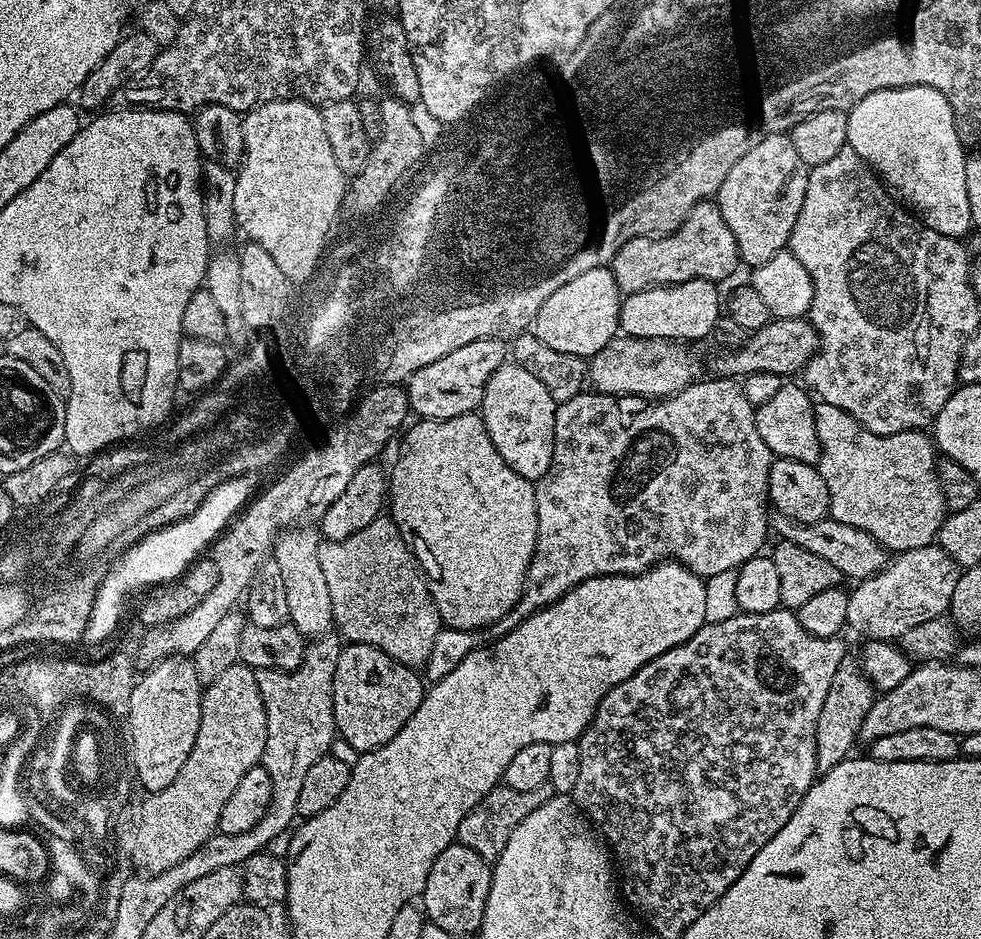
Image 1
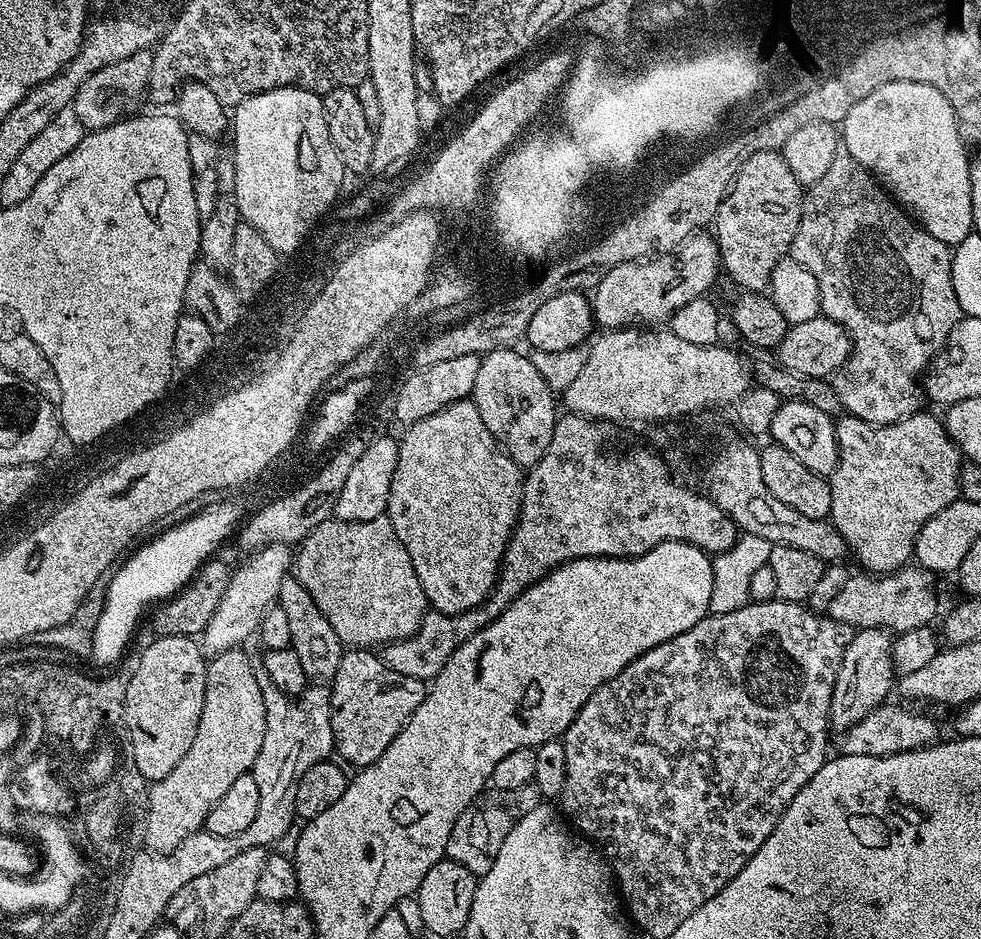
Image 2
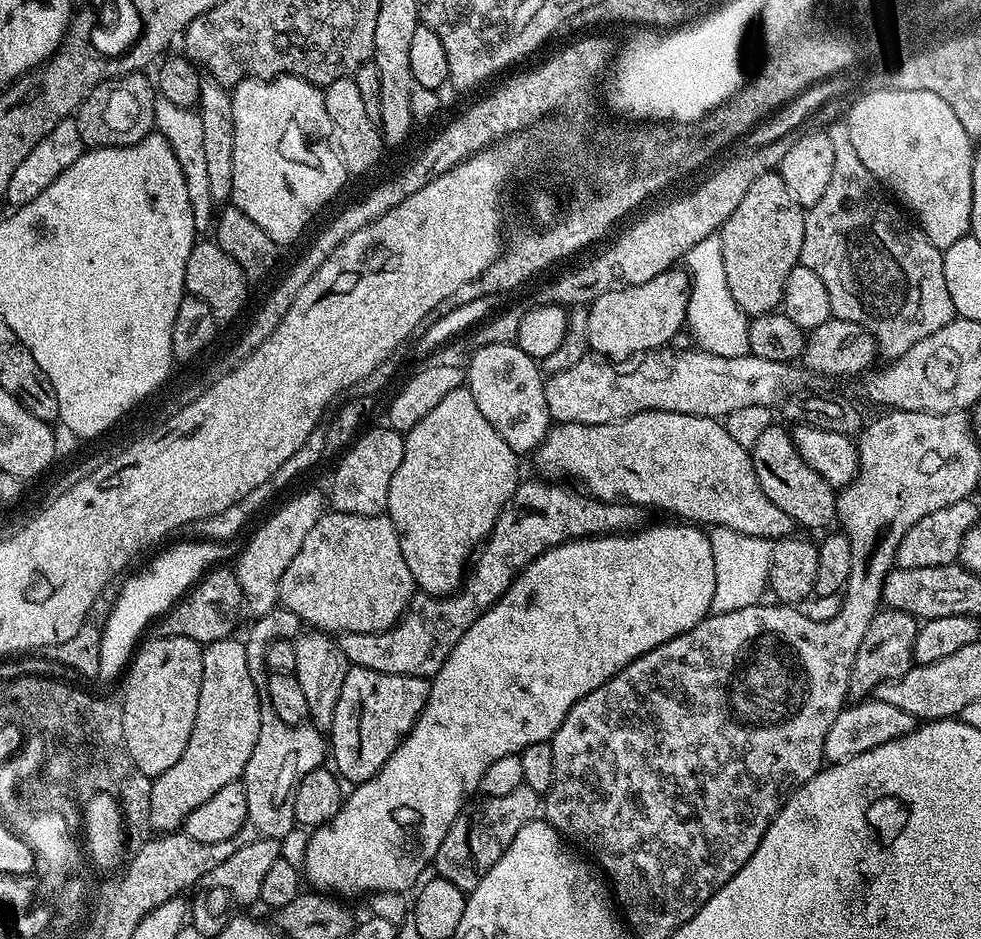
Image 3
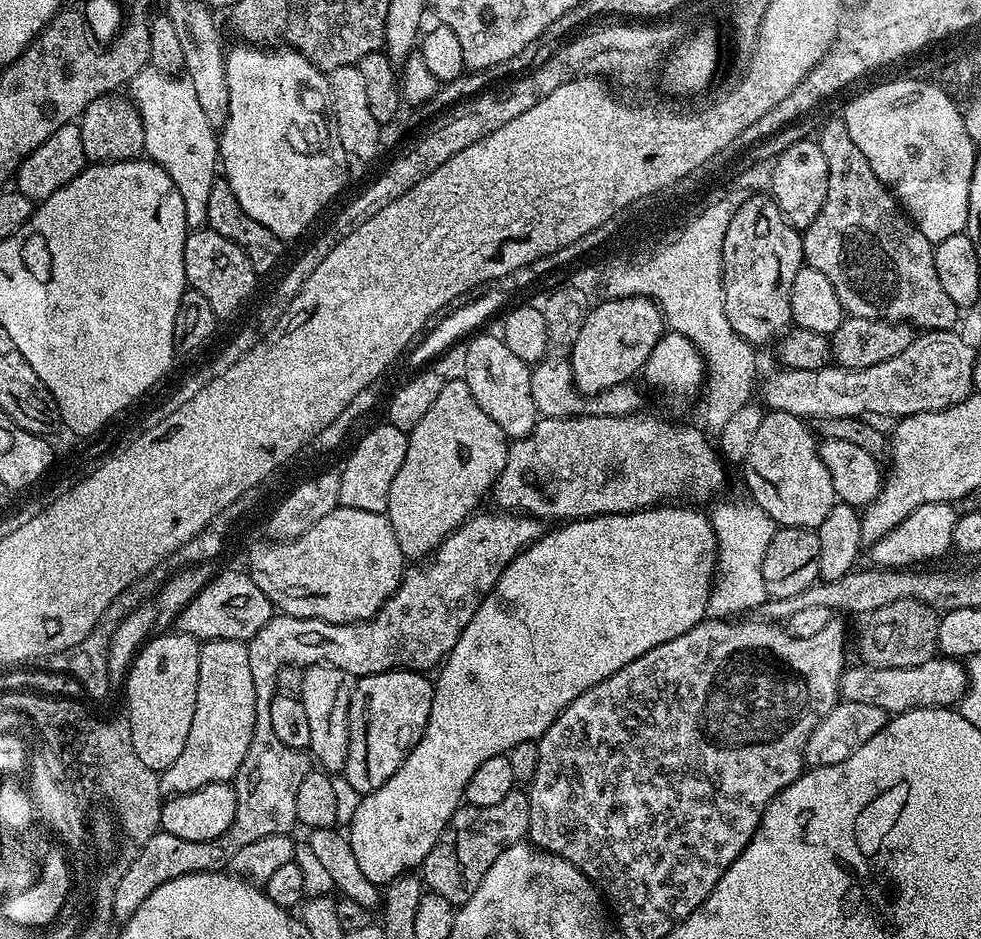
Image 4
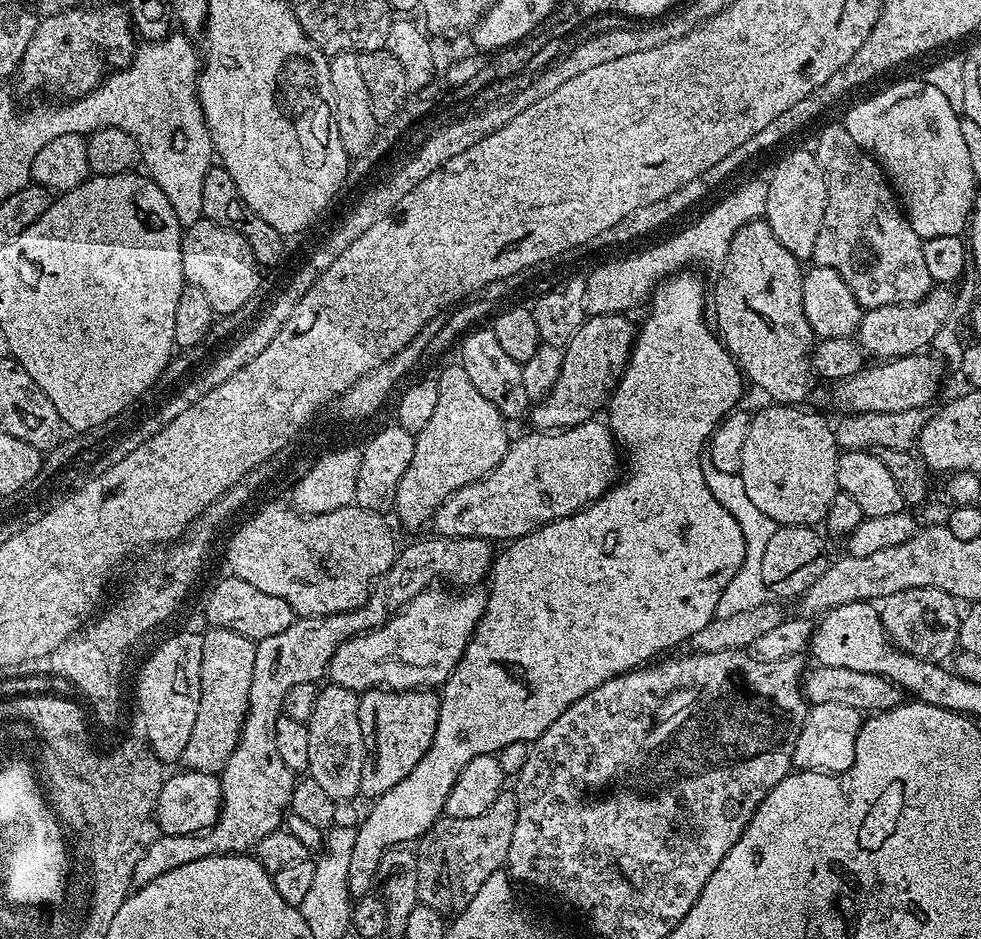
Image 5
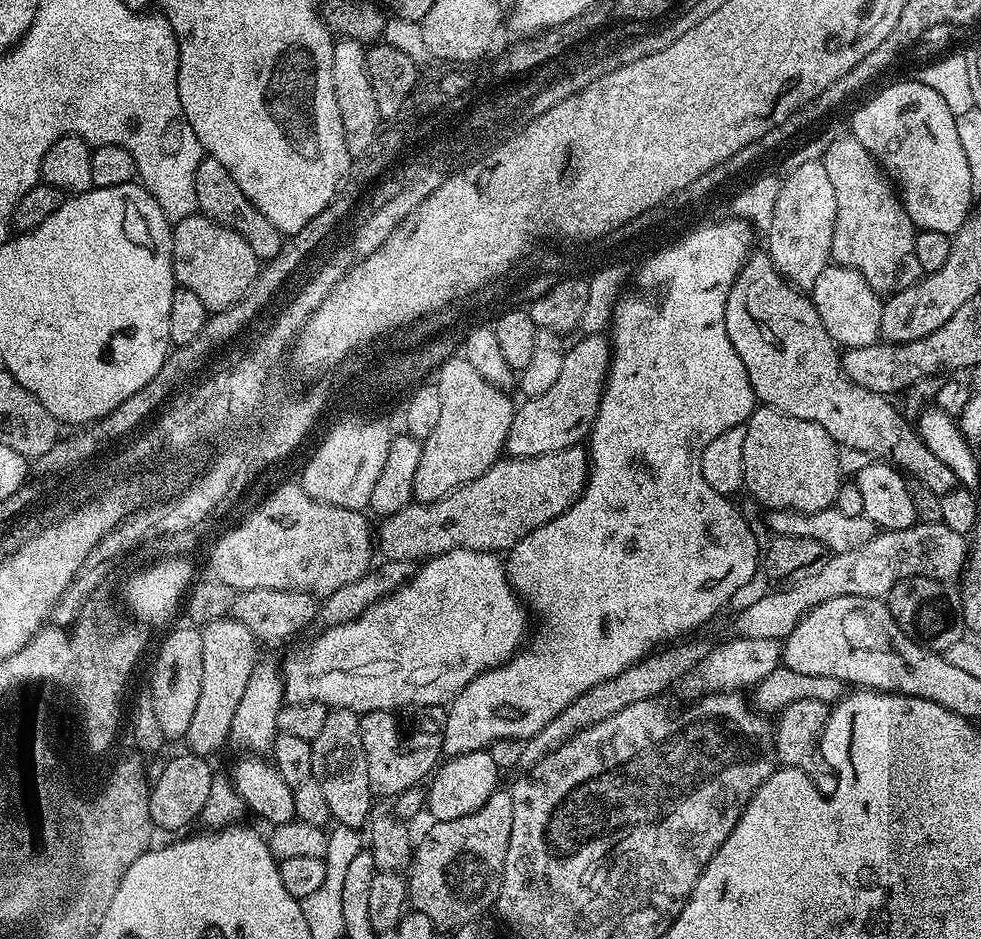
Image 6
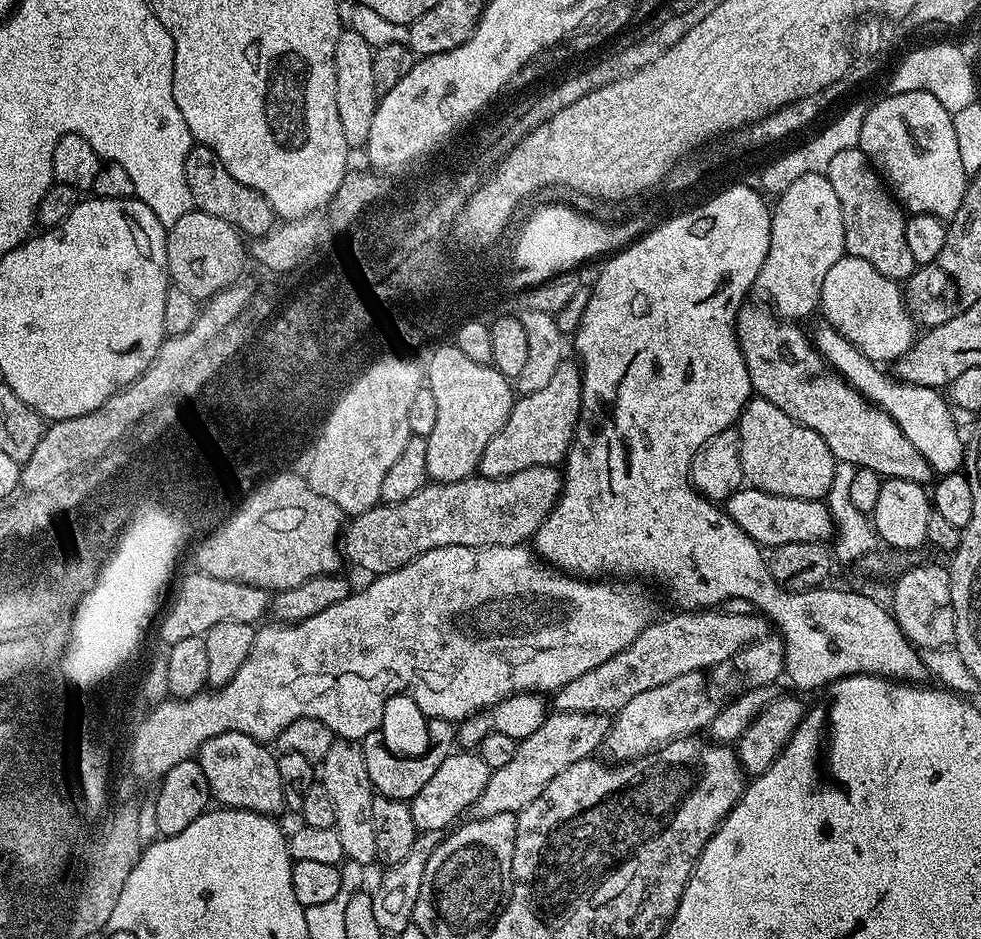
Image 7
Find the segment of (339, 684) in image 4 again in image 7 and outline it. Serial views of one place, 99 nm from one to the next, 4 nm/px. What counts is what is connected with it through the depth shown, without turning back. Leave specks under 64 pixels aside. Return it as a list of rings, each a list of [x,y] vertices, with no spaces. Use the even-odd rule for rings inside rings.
[[[333,739],[330,750],[326,750],[323,760],[319,761],[318,780],[323,784],[326,794],[330,794],[330,802],[334,802],[335,829],[342,842],[345,857],[361,866],[373,863],[376,860],[372,809],[374,789],[370,782],[370,774],[366,774],[363,747],[356,742]]]

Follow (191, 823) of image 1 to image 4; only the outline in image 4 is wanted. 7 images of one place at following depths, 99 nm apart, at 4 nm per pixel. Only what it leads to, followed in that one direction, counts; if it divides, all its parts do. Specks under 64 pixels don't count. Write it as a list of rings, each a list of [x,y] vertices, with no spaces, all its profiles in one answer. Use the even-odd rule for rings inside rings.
[[[205,640],[200,646],[198,662],[198,694],[194,706],[194,722],[190,722],[190,735],[186,746],[175,762],[159,773],[160,790],[164,798],[181,796],[198,790],[207,784],[228,782],[235,777],[240,764],[250,750],[252,735],[256,732],[256,699],[254,698],[254,677],[250,674],[250,654],[243,640]]]

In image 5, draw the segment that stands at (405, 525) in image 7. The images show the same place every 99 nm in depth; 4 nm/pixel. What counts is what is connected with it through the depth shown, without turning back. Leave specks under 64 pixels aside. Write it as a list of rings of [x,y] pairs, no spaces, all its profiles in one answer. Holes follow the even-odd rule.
[[[593,418],[578,426],[551,430],[528,430],[525,436],[511,441],[498,466],[491,468],[480,480],[464,484],[442,502],[430,524],[437,536],[450,538],[482,538],[489,542],[511,542],[528,536],[542,525],[583,512],[589,504],[604,497],[622,472],[622,452],[618,441],[603,419]]]

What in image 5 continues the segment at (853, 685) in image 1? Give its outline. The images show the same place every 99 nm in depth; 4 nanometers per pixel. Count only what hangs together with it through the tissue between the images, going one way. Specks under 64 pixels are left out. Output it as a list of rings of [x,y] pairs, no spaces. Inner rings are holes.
[[[918,586],[910,590],[898,590],[898,594],[890,594],[879,601],[878,611],[884,632],[893,645],[897,644],[900,652],[909,652],[919,660],[944,662],[957,651],[958,633],[960,631],[961,613],[956,612],[958,601],[955,596],[946,594],[946,590],[938,590],[934,586]]]

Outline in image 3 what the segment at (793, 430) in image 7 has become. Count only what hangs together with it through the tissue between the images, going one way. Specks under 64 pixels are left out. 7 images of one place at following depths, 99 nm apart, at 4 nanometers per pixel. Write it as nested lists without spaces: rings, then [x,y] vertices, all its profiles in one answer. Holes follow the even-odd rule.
[[[773,422],[759,435],[750,451],[754,474],[758,474],[758,486],[762,486],[762,494],[766,494],[766,498],[770,498],[774,506],[790,514],[793,525],[827,529],[827,524],[836,520],[837,493],[817,472],[806,466],[787,427],[779,428],[779,423]]]

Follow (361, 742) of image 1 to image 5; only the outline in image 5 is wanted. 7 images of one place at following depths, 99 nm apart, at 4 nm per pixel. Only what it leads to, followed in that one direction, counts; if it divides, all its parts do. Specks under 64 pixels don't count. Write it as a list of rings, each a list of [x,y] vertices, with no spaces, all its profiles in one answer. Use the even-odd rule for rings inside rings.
[[[386,687],[370,688],[359,697],[358,722],[362,722],[364,743],[360,790],[365,797],[375,798],[398,786],[430,750],[438,726],[440,697],[432,690],[394,692]]]

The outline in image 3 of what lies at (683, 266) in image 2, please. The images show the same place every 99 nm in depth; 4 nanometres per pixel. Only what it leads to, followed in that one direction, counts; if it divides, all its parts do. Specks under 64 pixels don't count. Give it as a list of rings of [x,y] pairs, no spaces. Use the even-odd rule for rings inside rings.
[[[673,266],[658,274],[658,278],[650,278],[650,282],[611,288],[587,305],[589,349],[605,361],[617,362],[631,361],[645,352],[671,345],[680,328],[685,327],[689,285],[688,272]]]

